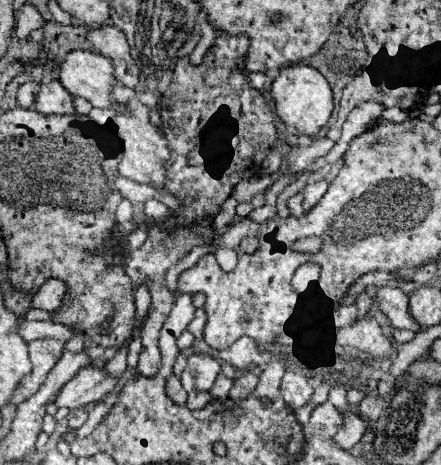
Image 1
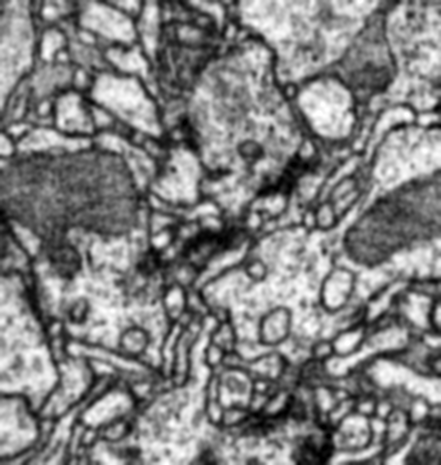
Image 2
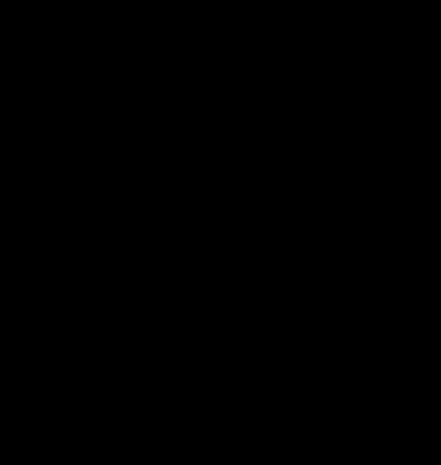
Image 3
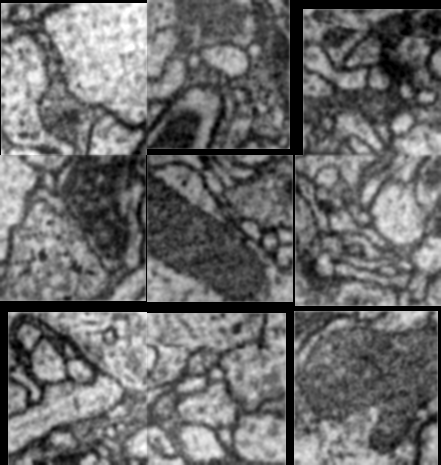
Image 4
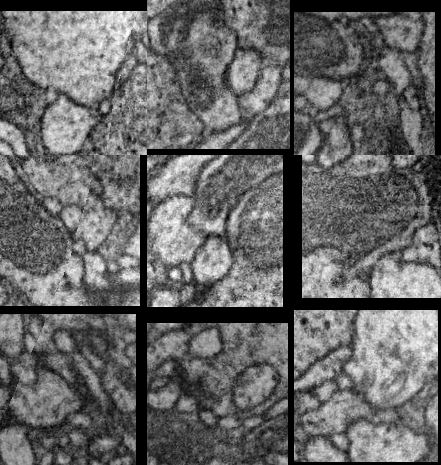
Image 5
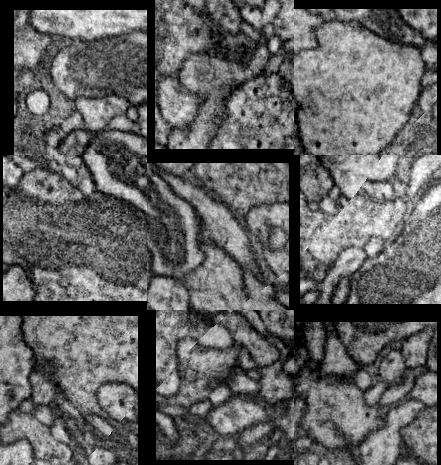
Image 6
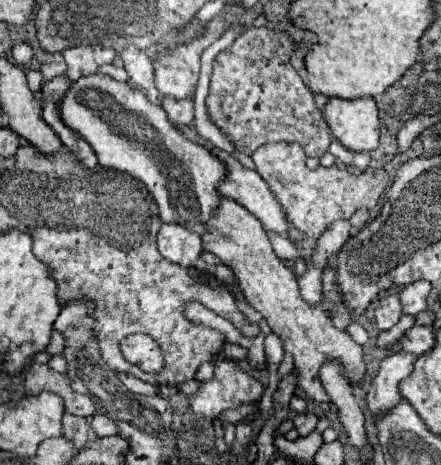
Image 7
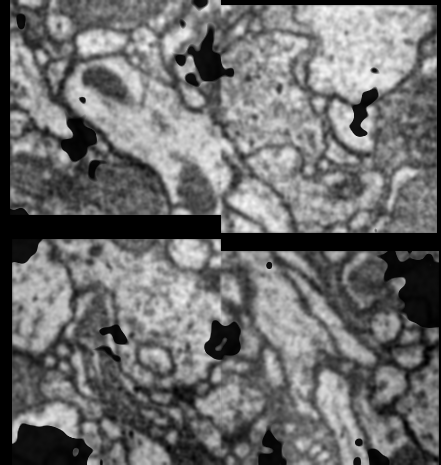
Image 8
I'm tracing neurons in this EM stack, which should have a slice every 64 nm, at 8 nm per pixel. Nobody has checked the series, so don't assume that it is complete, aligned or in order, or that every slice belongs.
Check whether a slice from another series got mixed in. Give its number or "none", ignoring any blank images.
none

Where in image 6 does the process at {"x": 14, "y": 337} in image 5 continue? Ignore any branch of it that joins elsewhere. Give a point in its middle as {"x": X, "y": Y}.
{"x": 391, "y": 370}

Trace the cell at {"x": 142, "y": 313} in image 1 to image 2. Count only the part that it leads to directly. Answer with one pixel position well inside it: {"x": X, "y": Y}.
{"x": 175, "y": 303}

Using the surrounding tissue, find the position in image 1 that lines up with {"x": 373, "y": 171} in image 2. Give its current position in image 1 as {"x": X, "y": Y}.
{"x": 348, "y": 161}

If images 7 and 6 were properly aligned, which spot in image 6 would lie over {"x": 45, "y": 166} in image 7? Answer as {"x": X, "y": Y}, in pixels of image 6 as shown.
{"x": 45, "y": 196}

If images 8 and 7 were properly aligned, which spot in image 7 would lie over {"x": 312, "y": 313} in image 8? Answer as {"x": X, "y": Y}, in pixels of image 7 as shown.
{"x": 315, "y": 295}

